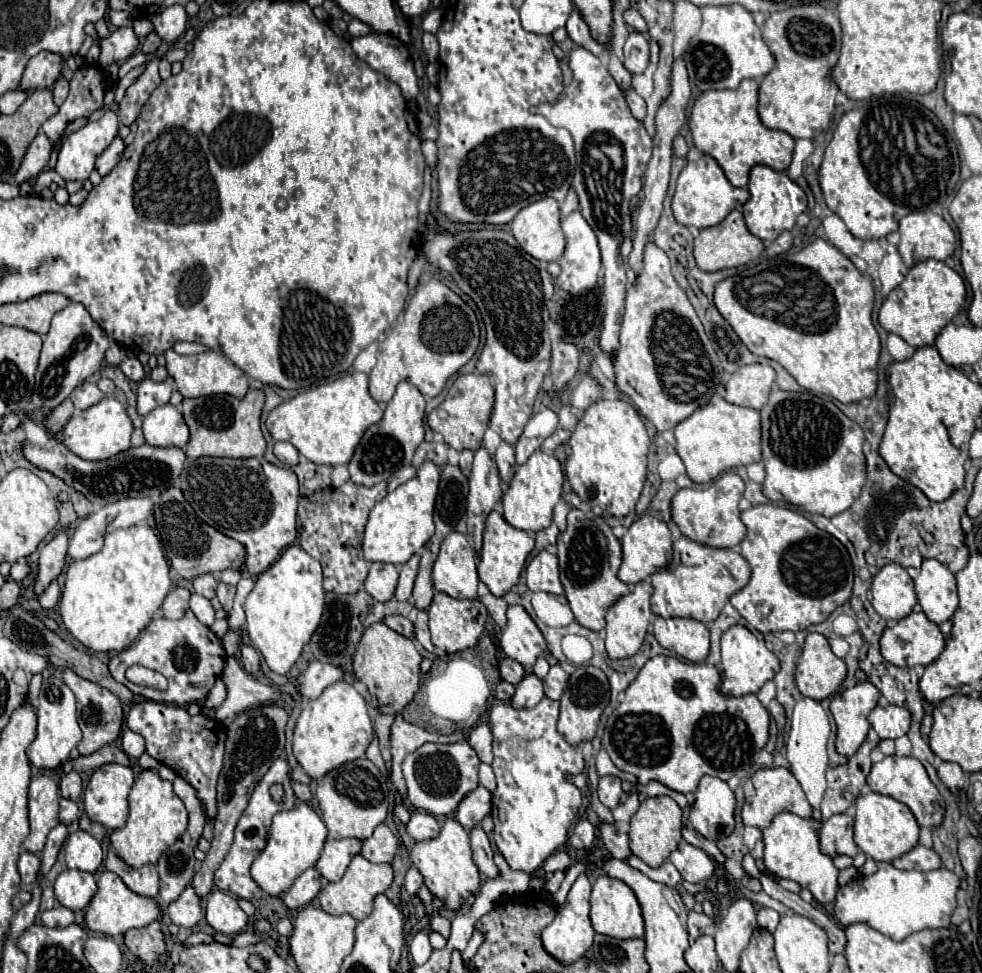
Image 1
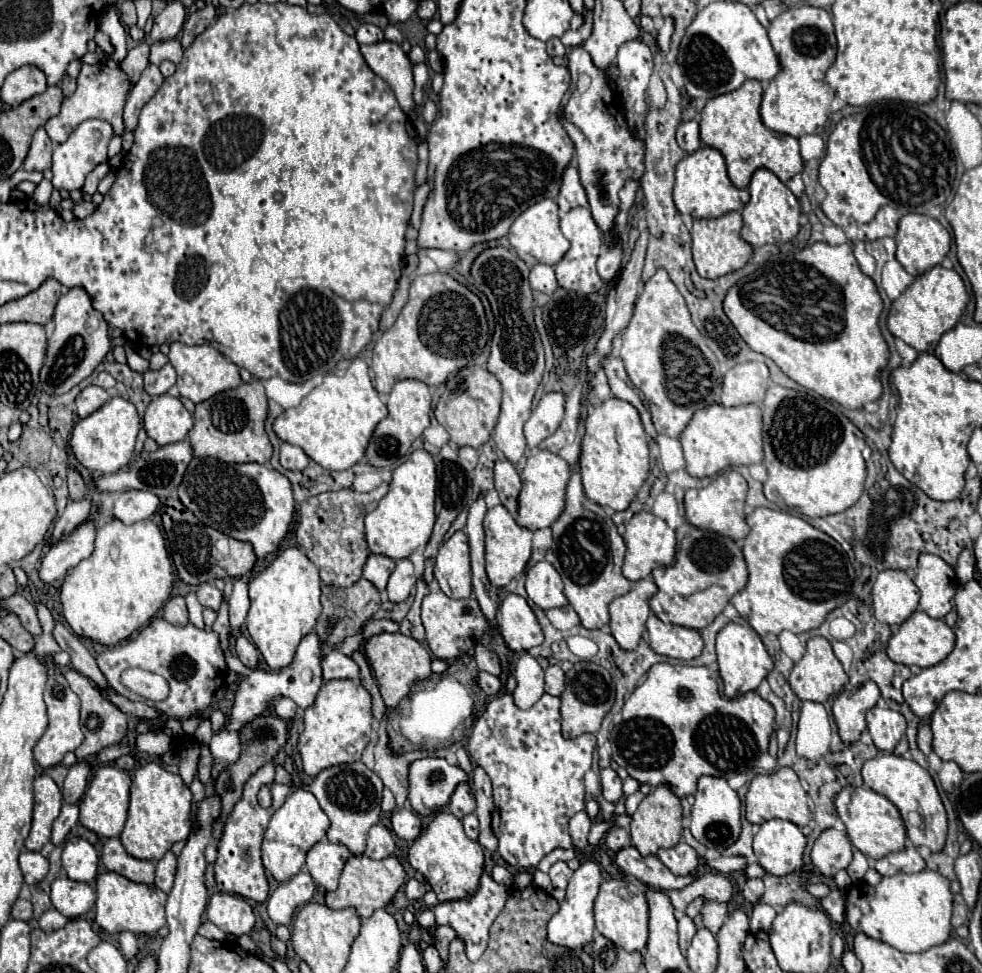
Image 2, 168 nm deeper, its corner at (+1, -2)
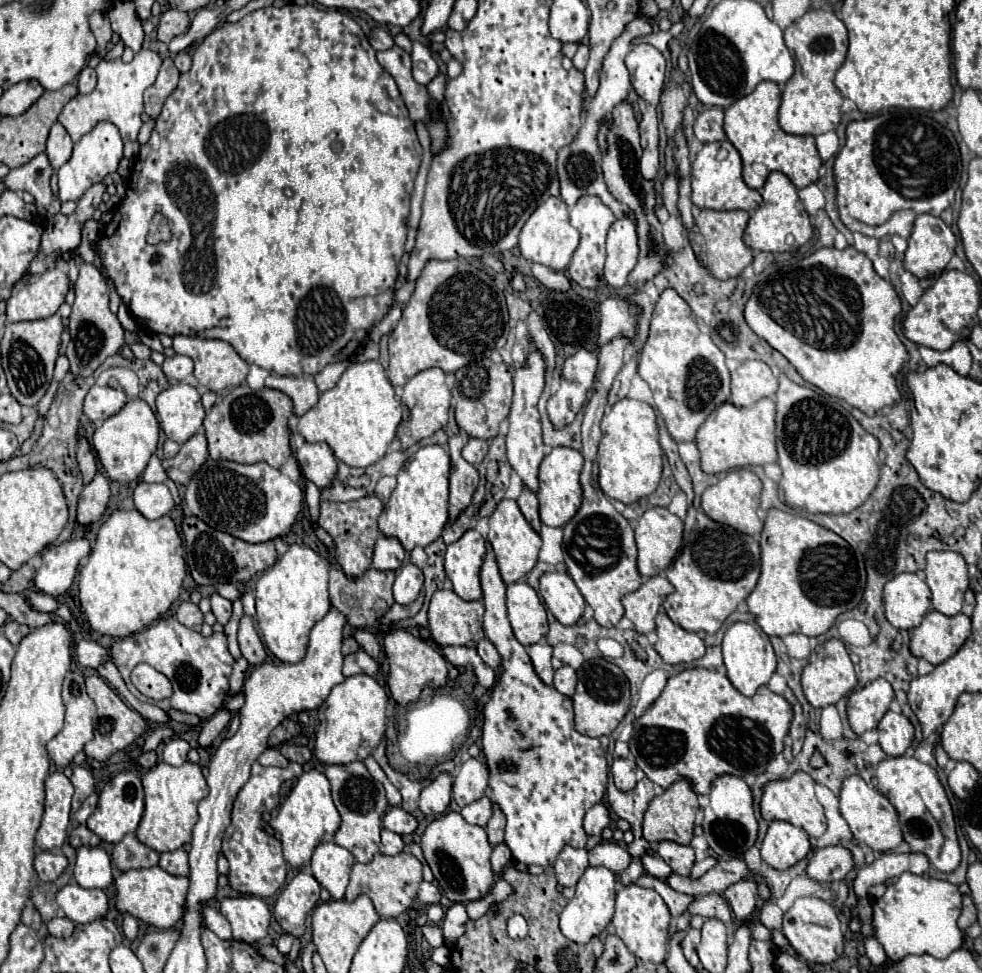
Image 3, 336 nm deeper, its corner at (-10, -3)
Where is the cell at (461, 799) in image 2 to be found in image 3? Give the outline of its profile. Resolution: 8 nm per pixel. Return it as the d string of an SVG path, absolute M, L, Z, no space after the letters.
M468 759L462 763L458 775L452 783L452 799L458 803L458 807L464 807L468 803L478 801L488 787L488 769L486 763L480 759Z

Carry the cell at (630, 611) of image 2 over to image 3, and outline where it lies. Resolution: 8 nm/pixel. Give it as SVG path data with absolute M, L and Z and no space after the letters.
M654 575L642 583L640 589L634 593L628 593L622 599L622 605L626 609L626 617L634 621L638 633L650 633L654 631L654 617L664 601L674 591L672 583L664 575Z

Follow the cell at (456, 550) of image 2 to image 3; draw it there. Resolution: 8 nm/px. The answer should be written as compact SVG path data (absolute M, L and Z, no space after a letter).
M468 529L456 543L448 545L444 555L444 569L454 585L454 591L464 601L482 597L480 567L486 555L486 541L476 529Z

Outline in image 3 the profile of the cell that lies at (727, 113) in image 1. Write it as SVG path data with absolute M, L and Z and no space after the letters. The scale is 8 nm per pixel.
M762 81L754 93L732 103L724 113L724 131L728 141L738 149L744 167L744 181L752 189L760 189L766 177L774 171L782 171L798 187L808 187L818 181L818 169L822 159L812 135L788 135L778 125L780 87L770 81Z

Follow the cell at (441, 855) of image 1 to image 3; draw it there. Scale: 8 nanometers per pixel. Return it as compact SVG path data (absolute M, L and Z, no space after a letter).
M446 813L424 829L420 839L420 847L424 851L424 859L430 865L434 879L442 887L444 895L452 903L468 903L482 899L490 893L494 885L494 873L490 867L490 853L492 847L486 837L486 829L478 825L470 825L464 821L460 813Z

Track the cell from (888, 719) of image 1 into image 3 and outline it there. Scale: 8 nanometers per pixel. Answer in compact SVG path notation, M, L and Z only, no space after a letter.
M888 711L878 723L880 747L888 757L900 757L914 741L914 727L902 713Z

